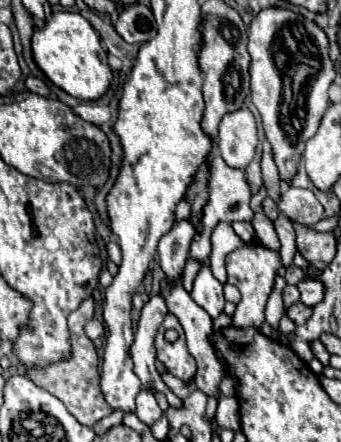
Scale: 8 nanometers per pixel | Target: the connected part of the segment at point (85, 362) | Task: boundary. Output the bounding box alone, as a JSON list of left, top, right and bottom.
[27,296,113,426]

